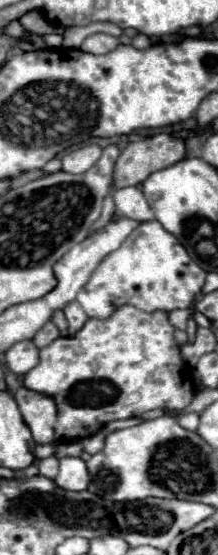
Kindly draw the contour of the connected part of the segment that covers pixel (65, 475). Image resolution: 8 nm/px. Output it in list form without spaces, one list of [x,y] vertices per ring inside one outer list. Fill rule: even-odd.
[[[61,457],[59,459],[59,475],[55,483],[67,491],[83,491],[89,485],[87,465],[81,457]]]

